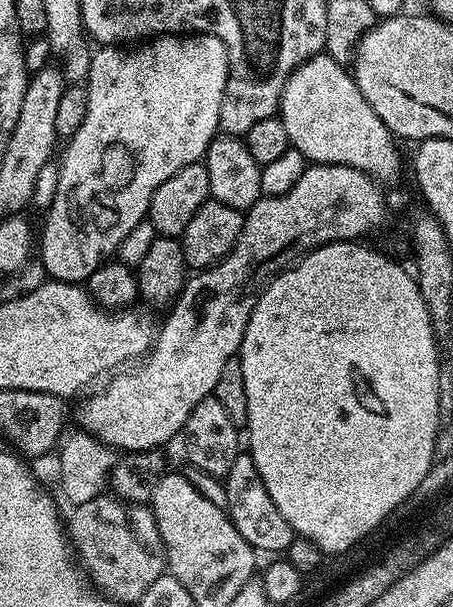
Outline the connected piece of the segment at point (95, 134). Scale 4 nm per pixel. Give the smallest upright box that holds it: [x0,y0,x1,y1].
[39,33,229,280]

